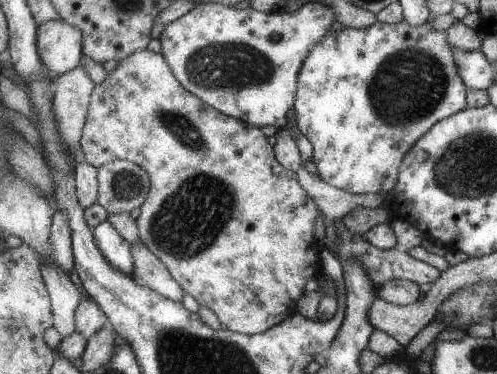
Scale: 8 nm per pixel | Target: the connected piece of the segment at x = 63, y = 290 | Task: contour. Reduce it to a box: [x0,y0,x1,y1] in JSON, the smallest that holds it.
[43,270,83,337]

